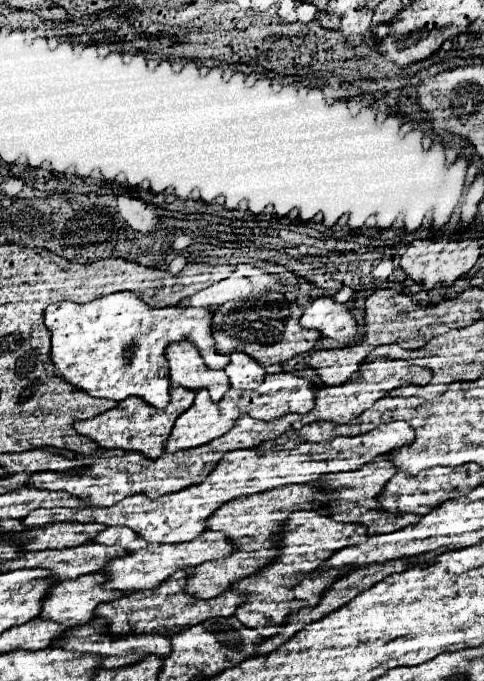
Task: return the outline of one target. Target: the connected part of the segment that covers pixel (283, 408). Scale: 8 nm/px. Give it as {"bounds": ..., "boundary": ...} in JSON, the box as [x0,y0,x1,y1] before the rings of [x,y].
{"bounds":[164,372,316,452],"boundary":[[[284,372],[268,374],[264,384],[260,384],[256,390],[244,390],[244,392],[232,390],[220,402],[212,402],[210,396],[200,396],[198,392],[194,404],[176,420],[164,450],[178,452],[178,450],[188,450],[188,448],[208,444],[210,440],[226,434],[242,414],[248,414],[256,420],[274,420],[286,414],[306,414],[314,408],[314,396],[316,396],[316,388],[310,384],[310,380]]]}

